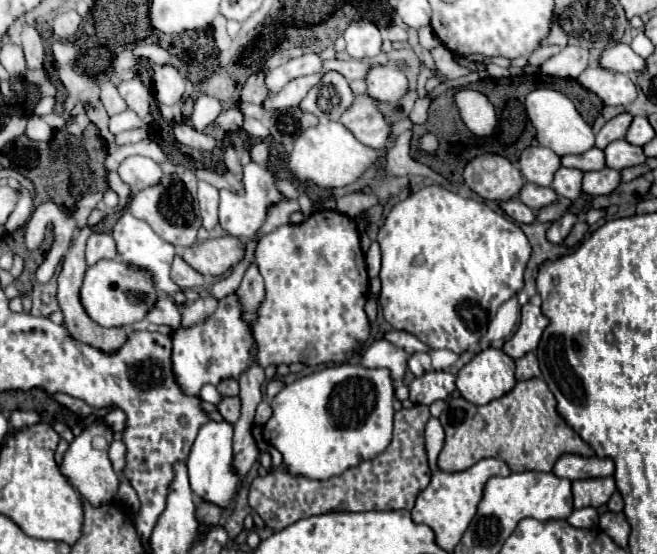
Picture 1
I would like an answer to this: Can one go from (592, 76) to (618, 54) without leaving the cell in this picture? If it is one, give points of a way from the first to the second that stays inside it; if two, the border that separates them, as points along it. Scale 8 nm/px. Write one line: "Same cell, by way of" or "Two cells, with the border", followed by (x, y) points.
Two cells, with the border (596, 64), (598, 66), (604, 67), (605, 69), (609, 69), (609, 71), (626, 73), (631, 76)

